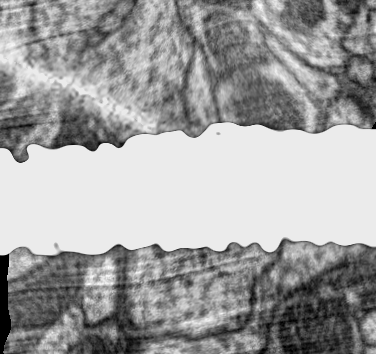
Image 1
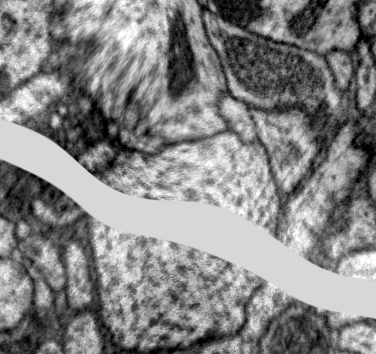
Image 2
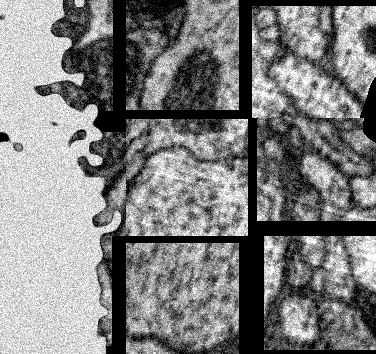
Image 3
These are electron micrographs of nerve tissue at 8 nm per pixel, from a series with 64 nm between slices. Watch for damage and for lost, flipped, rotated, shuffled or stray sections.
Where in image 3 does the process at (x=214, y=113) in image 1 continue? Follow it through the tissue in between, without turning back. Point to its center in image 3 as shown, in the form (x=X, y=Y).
(x=131, y=162)

